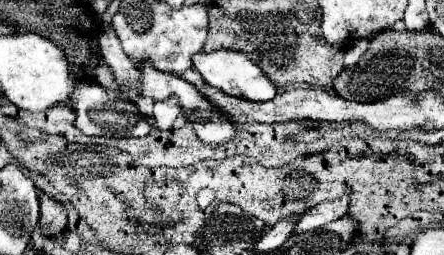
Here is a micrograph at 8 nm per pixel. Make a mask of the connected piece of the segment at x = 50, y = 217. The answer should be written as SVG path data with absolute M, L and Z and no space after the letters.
M39 194L39 204L41 204L41 220L39 220L39 228L43 232L43 236L53 238L53 236L61 236L67 228L67 212L65 208L53 200L47 194Z

